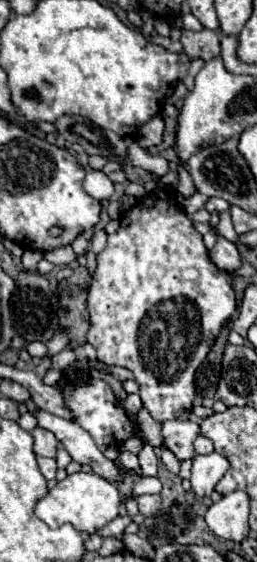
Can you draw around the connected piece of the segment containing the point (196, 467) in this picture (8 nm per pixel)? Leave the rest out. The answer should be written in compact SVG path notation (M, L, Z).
M210 453L210 455L196 455L192 461L192 489L198 497L208 497L216 483L224 477L224 473L228 471L230 463L224 455L220 453Z

